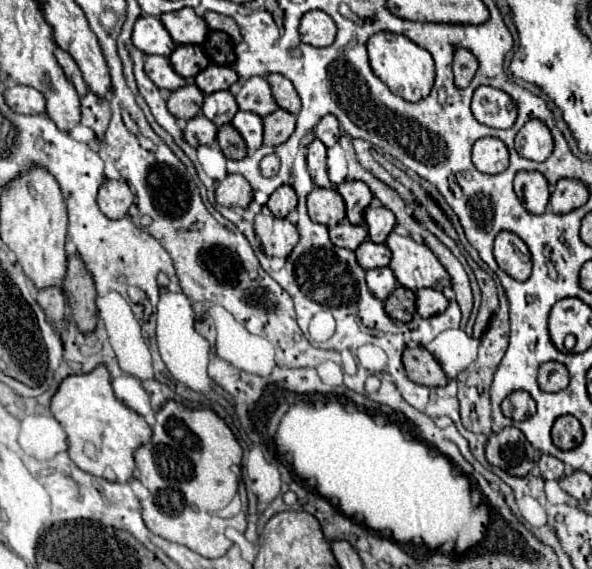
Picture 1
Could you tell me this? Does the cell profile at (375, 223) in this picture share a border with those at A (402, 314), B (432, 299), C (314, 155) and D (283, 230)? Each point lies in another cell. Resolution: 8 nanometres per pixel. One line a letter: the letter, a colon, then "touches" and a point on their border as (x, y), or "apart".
A: apart
B: apart
C: apart
D: apart

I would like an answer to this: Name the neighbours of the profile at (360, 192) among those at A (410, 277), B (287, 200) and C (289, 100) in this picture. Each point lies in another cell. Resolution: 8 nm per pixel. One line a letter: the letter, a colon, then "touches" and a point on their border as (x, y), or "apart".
A: apart
B: apart
C: apart

